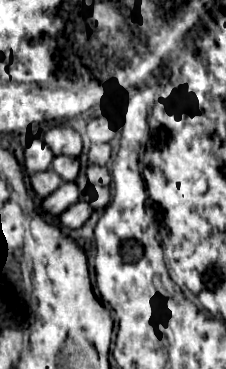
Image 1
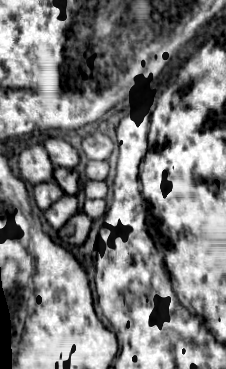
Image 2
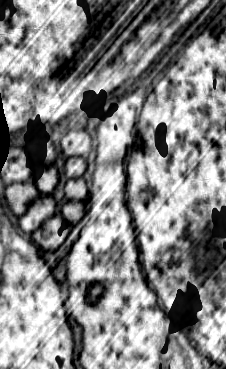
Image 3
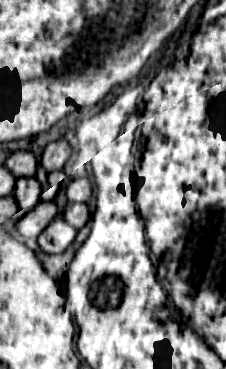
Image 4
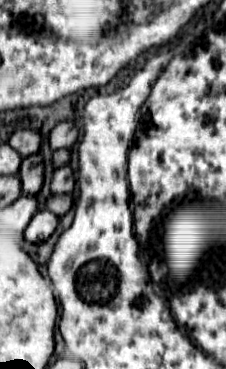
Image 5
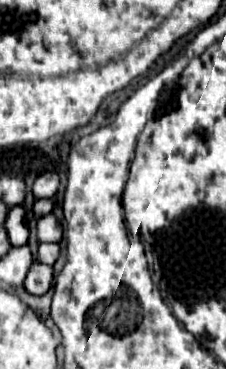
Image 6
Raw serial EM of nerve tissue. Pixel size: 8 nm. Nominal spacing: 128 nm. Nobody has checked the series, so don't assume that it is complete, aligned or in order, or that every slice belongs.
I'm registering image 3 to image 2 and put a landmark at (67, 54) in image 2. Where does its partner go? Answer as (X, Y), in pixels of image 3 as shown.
(65, 45)

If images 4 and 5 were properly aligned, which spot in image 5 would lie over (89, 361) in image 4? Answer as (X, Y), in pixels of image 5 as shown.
(71, 344)

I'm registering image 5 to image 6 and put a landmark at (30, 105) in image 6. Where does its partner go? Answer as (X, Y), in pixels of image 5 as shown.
(41, 59)

